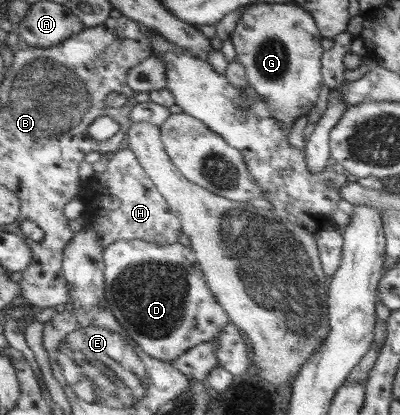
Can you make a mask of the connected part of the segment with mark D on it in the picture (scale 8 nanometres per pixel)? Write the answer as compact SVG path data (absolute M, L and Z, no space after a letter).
M117 241L104 249L104 261L111 310L127 335L151 357L173 363L189 349L219 337L232 322L211 292L191 245Z

